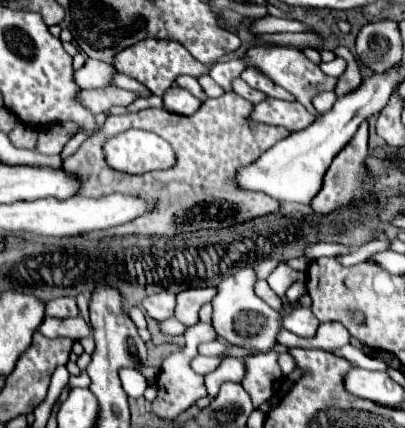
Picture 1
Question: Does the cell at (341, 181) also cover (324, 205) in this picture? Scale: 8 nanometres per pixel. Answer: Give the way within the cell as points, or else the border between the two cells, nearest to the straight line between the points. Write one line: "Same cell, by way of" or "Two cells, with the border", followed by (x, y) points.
Same cell, by way of (326, 205)

